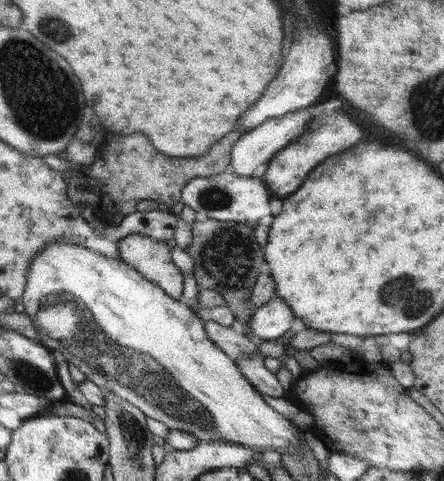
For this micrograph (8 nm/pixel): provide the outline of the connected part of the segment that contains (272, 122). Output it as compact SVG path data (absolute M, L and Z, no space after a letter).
M307 108L296 110L281 116L280 118L271 118L262 123L262 126L253 128L252 132L244 134L238 142L234 143L230 150L229 172L238 177L256 177L262 178L266 173L268 161L274 158L276 152L288 146L292 140L296 140L298 135L306 130L306 123L312 118L312 112Z

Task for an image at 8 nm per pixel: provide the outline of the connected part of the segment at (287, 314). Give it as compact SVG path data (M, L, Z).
M276 296L254 309L249 319L248 334L258 342L276 340L284 336L294 322L295 312L280 297Z

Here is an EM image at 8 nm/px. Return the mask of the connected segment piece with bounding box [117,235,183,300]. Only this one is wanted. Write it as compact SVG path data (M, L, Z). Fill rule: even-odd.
M126 235L118 242L119 258L126 264L142 274L149 282L156 284L168 296L179 300L183 293L183 273L173 263L171 257L171 242L158 242L152 240L149 236L142 235Z

